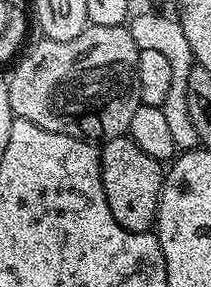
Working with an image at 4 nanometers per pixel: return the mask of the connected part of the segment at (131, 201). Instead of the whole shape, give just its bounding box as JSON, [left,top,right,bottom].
[99,135,165,232]

